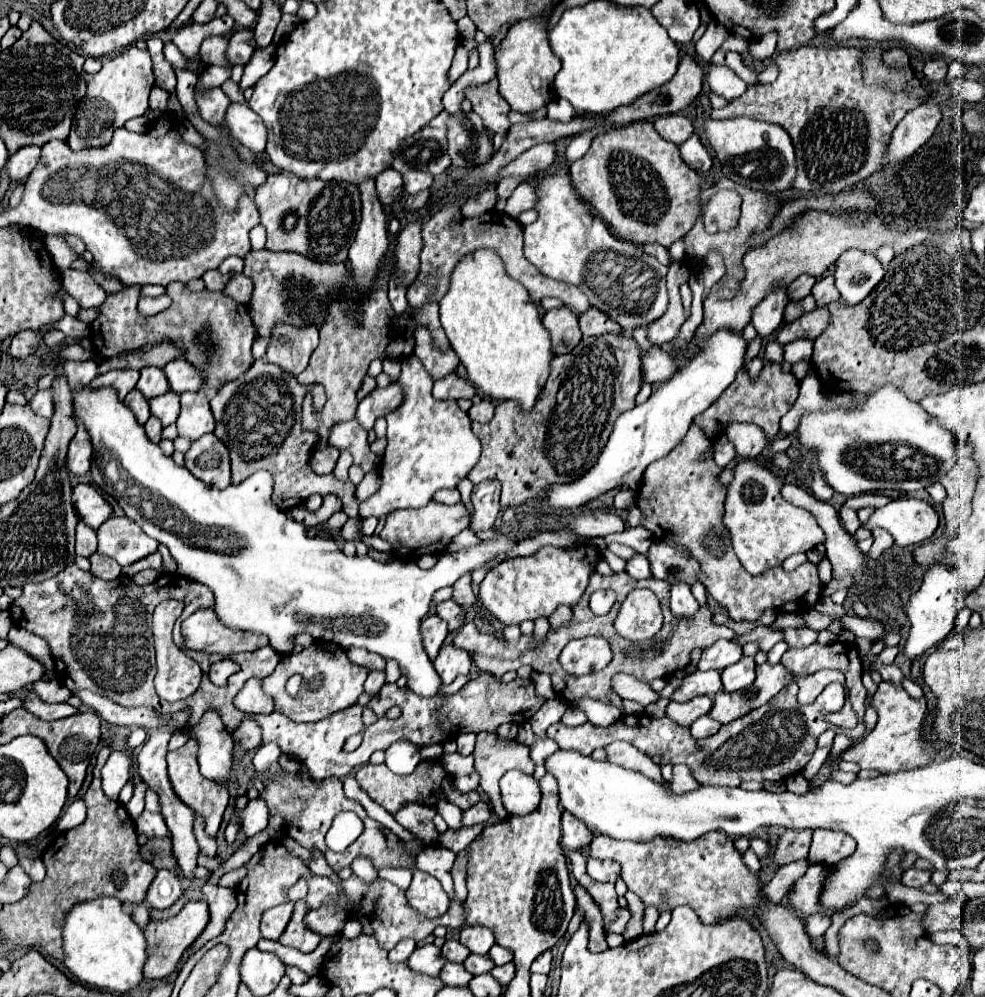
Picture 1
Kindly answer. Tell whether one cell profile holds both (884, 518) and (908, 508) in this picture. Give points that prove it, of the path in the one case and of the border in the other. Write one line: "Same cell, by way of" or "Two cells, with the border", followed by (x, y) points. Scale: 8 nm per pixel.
Same cell, by way of (896, 510)

